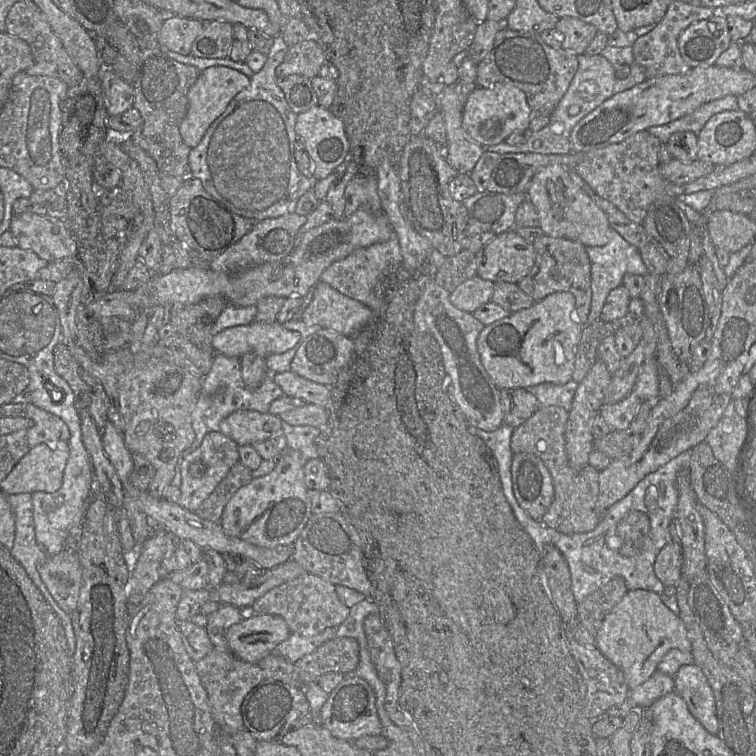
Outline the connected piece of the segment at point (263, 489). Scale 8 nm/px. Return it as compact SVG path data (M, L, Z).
M286 449L282 452L270 473L253 478L235 492L219 521L223 530L230 536L260 547L293 545L313 514L304 483L303 464L298 451Z

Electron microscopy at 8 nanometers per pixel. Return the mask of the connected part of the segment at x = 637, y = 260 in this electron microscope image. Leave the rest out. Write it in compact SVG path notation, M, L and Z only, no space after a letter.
M610 227L608 231L608 243L600 247L586 247L591 263L591 308L588 315L588 319L585 325L590 325L600 320L600 315L609 293L622 286L622 280L625 274L635 274L645 276L647 268L641 259L639 250L628 243L616 230Z

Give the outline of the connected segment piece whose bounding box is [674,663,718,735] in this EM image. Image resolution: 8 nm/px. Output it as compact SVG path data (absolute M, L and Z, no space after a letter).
M695 664L683 665L674 676L675 692L683 699L691 715L712 735L718 733L718 720L713 691L702 670Z

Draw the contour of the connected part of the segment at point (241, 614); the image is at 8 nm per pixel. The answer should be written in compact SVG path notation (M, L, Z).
M222 604L217 611L208 616L205 629L214 649L230 651L227 630L238 624L245 617L246 611L233 605Z

